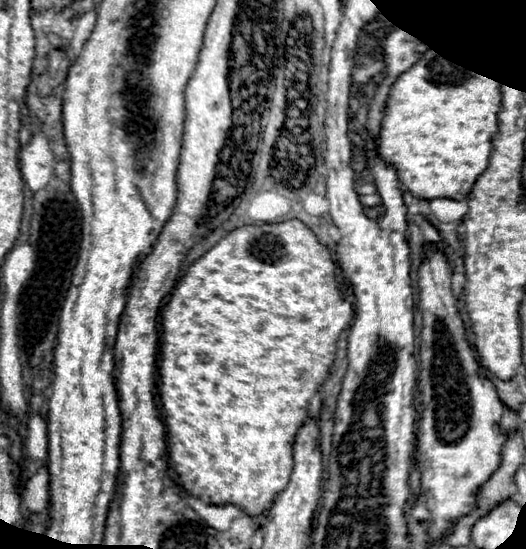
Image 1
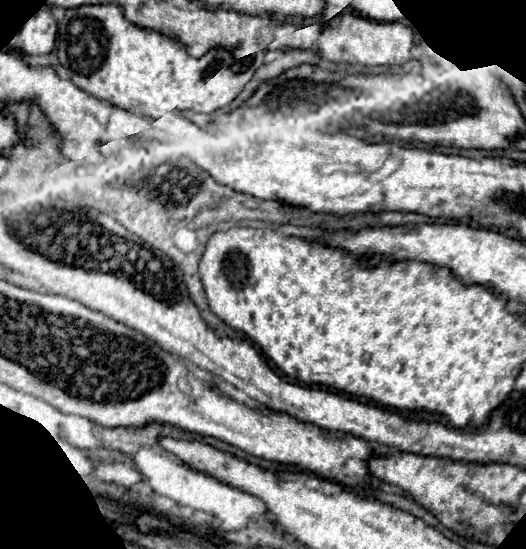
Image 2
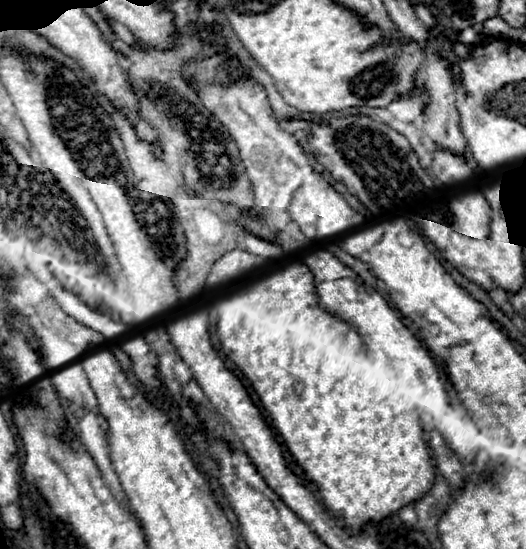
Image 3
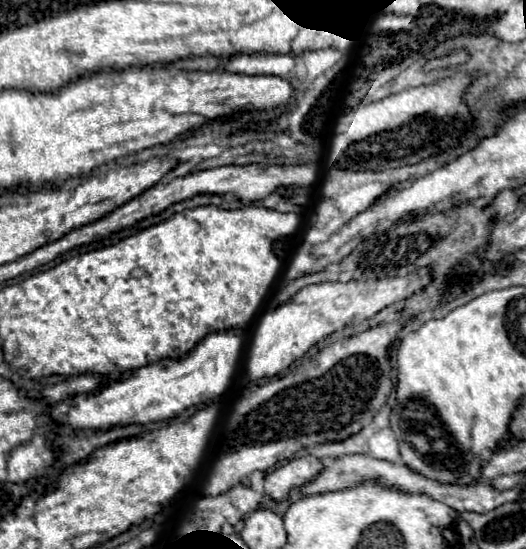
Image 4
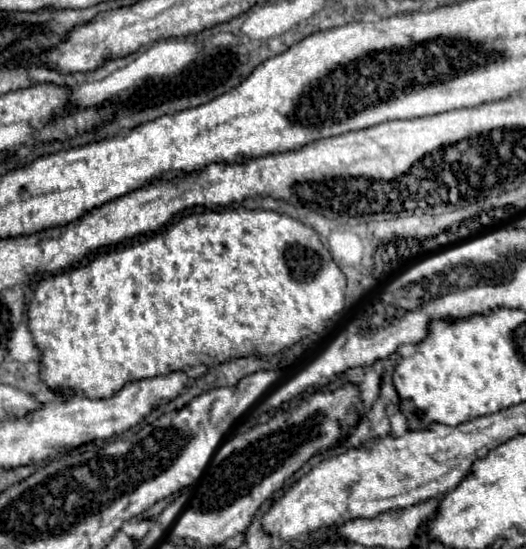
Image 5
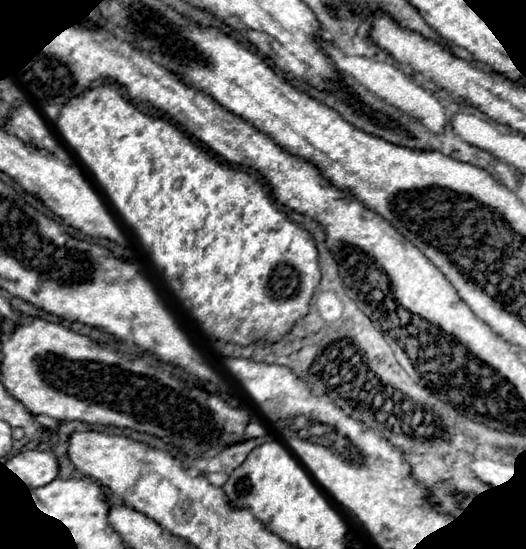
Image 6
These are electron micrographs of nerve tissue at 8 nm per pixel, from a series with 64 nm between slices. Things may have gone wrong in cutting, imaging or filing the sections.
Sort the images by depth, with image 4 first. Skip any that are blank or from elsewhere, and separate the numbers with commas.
4, 3, 2, 6, 5, 1

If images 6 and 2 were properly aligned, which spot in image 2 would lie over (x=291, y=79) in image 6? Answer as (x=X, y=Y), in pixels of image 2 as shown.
(x=312, y=479)

